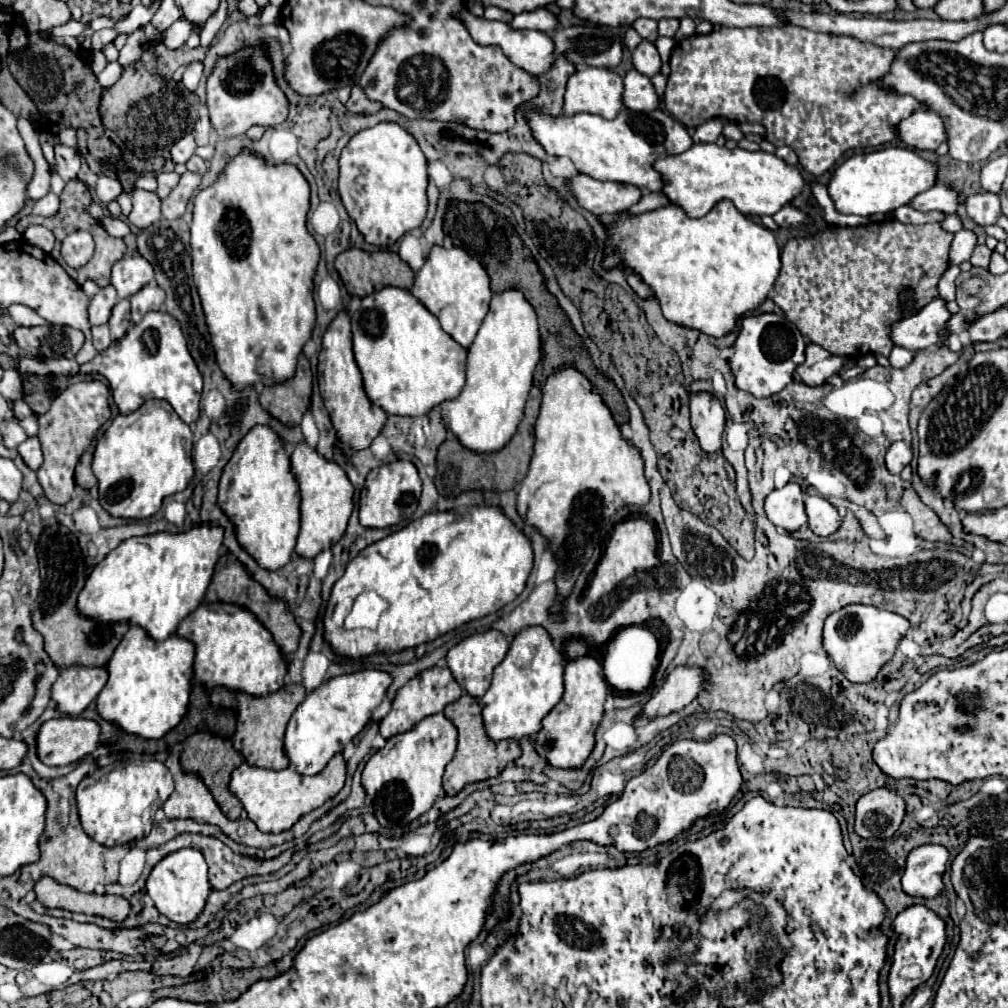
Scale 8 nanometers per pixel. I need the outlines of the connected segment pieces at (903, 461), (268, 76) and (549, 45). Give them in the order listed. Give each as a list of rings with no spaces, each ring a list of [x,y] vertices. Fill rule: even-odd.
[[[893,442],[885,454],[885,464],[887,464],[887,470],[891,474],[899,474],[913,458],[913,452],[909,448],[909,444],[905,442]]]
[[[245,48],[215,64],[215,70],[207,80],[207,110],[219,138],[241,136],[251,126],[269,128],[285,122],[289,102],[273,80],[273,68],[265,58],[265,48]]]
[[[467,8],[459,10],[457,18],[465,24],[467,32],[473,36],[473,40],[477,44],[481,44],[481,46],[499,46],[513,64],[517,64],[521,70],[525,70],[525,72],[529,72],[533,76],[547,72],[553,66],[553,62],[555,62],[553,40],[551,40],[551,36],[547,36],[543,32],[537,32],[537,30],[515,30],[515,28],[511,28],[505,22],[489,22],[485,18],[473,16]]]

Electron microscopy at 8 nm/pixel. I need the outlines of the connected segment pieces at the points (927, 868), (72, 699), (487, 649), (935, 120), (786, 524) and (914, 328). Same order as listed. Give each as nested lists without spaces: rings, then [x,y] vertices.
[[[925,844],[909,852],[901,876],[903,892],[919,898],[933,898],[943,892],[943,872],[949,852],[939,844]]]
[[[71,666],[59,672],[51,688],[51,700],[57,702],[57,710],[67,716],[79,716],[101,692],[107,682],[105,668]]]
[[[489,630],[489,632],[483,632],[483,634],[473,634],[473,636],[465,638],[463,642],[459,642],[457,646],[453,646],[447,652],[447,668],[451,670],[451,674],[457,680],[457,684],[469,696],[481,698],[487,692],[487,688],[491,686],[493,670],[495,670],[497,664],[503,662],[507,650],[509,650],[509,640],[503,634],[495,632],[495,630]]]
[[[919,108],[897,124],[897,136],[915,150],[935,150],[945,142],[945,122],[935,112]]]
[[[789,482],[783,488],[773,490],[765,498],[765,514],[775,526],[785,528],[787,532],[795,532],[803,524],[807,524],[801,486],[795,482]]]
[[[935,298],[931,300],[921,312],[893,322],[889,338],[893,340],[895,346],[907,348],[911,352],[941,346],[943,340],[947,338],[945,324],[949,320],[949,310],[945,308],[945,300]]]

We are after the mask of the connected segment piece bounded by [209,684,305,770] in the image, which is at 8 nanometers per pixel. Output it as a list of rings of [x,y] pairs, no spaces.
[[[289,684],[283,690],[269,694],[265,698],[253,698],[243,692],[233,692],[227,688],[213,688],[209,690],[209,700],[213,706],[231,708],[237,714],[237,730],[233,736],[233,746],[249,766],[269,768],[269,770],[283,770],[289,766],[289,760],[283,752],[283,734],[287,722],[295,708],[305,700],[305,688],[299,684]]]

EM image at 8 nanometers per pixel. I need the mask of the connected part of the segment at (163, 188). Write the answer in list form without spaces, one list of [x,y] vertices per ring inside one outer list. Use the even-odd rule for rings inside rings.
[[[163,172],[163,174],[157,174],[157,182],[159,182],[159,188],[157,188],[157,196],[163,200],[165,196],[169,196],[169,192],[177,186],[177,180],[179,180],[179,174],[175,172]]]

